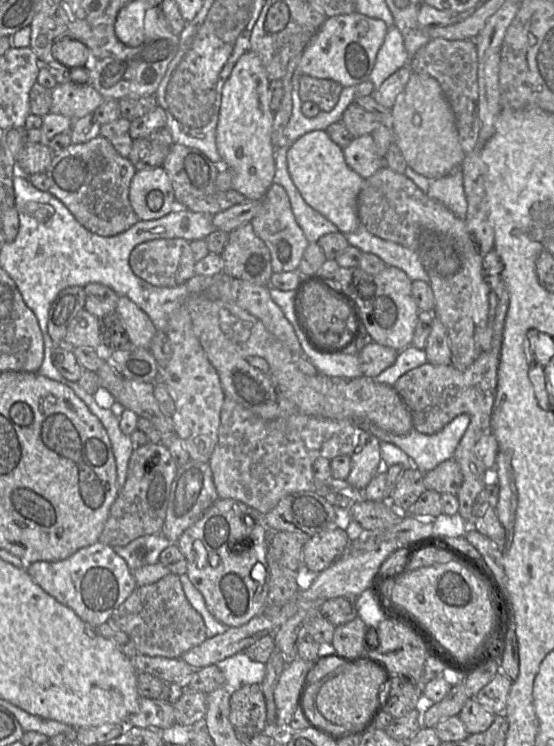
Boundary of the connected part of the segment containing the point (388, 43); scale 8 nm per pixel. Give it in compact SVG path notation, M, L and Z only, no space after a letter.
M392 25L378 50L369 81L376 90L391 74L404 66L409 66L409 57L399 29Z

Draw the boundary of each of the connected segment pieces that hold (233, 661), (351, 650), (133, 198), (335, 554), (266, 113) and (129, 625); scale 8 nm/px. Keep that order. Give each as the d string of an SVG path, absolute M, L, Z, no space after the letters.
M244 652L216 663L225 677L225 685L236 690L247 684L261 684L264 680L266 667L261 662L251 660Z
M356 617L352 621L336 626L331 645L327 648L345 658L351 658L366 654L376 649L378 645L377 630Z
M157 167L137 170L130 184L129 201L139 221L148 221L172 212L177 200L168 174Z
M341 526L320 532L304 543L302 564L319 573L345 554L350 543L347 532Z
M248 50L236 62L221 92L216 145L225 165L232 170L232 189L250 200L262 201L275 175L271 141L274 113L270 109L269 78L259 56Z
M172 573L155 583L137 586L106 623L126 633L134 642L138 655L180 658L207 639L202 616L186 598L180 576Z

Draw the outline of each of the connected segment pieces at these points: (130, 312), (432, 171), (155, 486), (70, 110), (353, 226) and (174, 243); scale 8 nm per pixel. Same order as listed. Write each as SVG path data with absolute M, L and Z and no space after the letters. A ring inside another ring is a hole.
M119 296L115 311L120 317L133 345L149 349L157 329L148 315L125 296Z
M411 72L404 90L397 96L392 106L392 130L395 142L405 162L416 173L427 178L437 179L447 175L455 166L461 164L465 153L459 143L455 116L439 83L427 74Z
M147 443L134 449L128 462L125 483L110 508L99 541L111 547L126 546L139 537L161 533L177 468L170 452L162 444Z
M59 83L52 89L50 113L63 115L74 121L93 114L103 99L104 97L90 85Z
M313 130L299 137L288 148L287 163L294 185L310 207L332 222L343 234L354 232L361 226L357 198L364 179L346 164L343 149L330 139L325 130Z
M162 239L137 246L129 256L132 271L142 280L167 288L185 284L195 274L195 259L185 239Z

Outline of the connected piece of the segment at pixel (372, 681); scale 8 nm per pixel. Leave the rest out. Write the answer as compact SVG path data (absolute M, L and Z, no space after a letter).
M360 661L346 665L343 671L321 687L316 697L317 708L328 721L345 730L360 727L376 705L378 690L383 678L383 672L373 663Z

